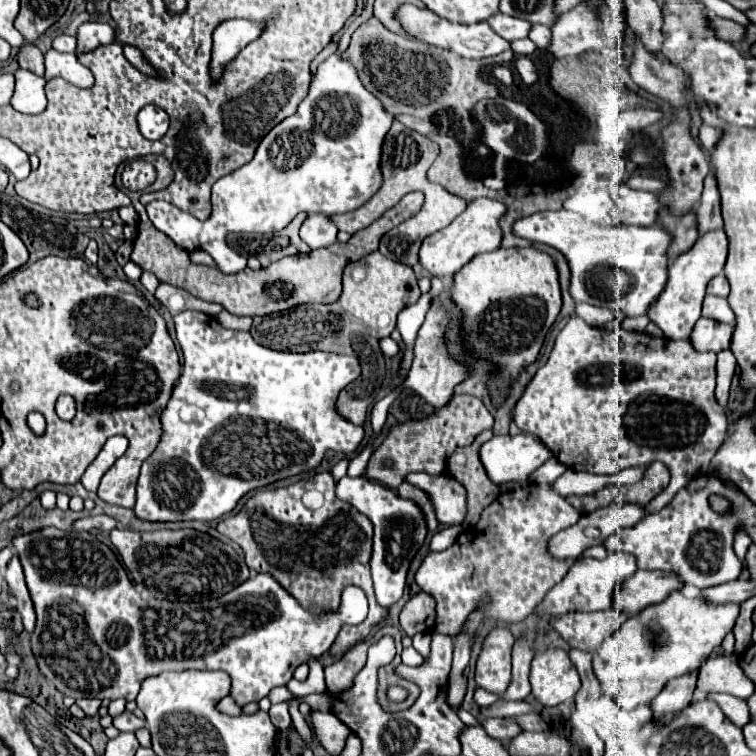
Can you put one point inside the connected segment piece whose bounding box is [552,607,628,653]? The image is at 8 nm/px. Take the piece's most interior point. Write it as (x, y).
(585, 631)

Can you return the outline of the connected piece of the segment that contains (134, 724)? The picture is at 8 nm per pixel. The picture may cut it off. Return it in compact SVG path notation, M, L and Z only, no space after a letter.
M124 711L124 713L116 715L116 717L112 717L112 725L114 725L120 733L126 733L126 731L134 733L134 731L146 727L146 721L144 721L144 719L138 719L138 717L136 717L134 713L130 713L130 711Z

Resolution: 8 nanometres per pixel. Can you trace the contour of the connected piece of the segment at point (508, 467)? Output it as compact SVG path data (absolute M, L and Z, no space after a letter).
M520 433L514 437L512 435L492 437L480 449L480 459L484 463L484 469L494 483L526 483L530 475L552 457L554 457L552 451L538 437L526 435L526 433Z

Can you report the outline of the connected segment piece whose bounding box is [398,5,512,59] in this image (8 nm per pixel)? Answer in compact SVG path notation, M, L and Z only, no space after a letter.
M402 5L402 9L398 9L398 19L402 21L404 29L414 37L414 39L424 39L426 43L434 45L434 47L442 47L448 51L454 51L462 57L468 59L482 59L482 57L492 57L492 55L500 55L504 51L510 51L510 41L506 41L504 37L500 37L494 29L490 29L488 23L478 23L478 25L458 25L446 19L440 19L436 13L432 13L430 9L418 9L414 5Z

